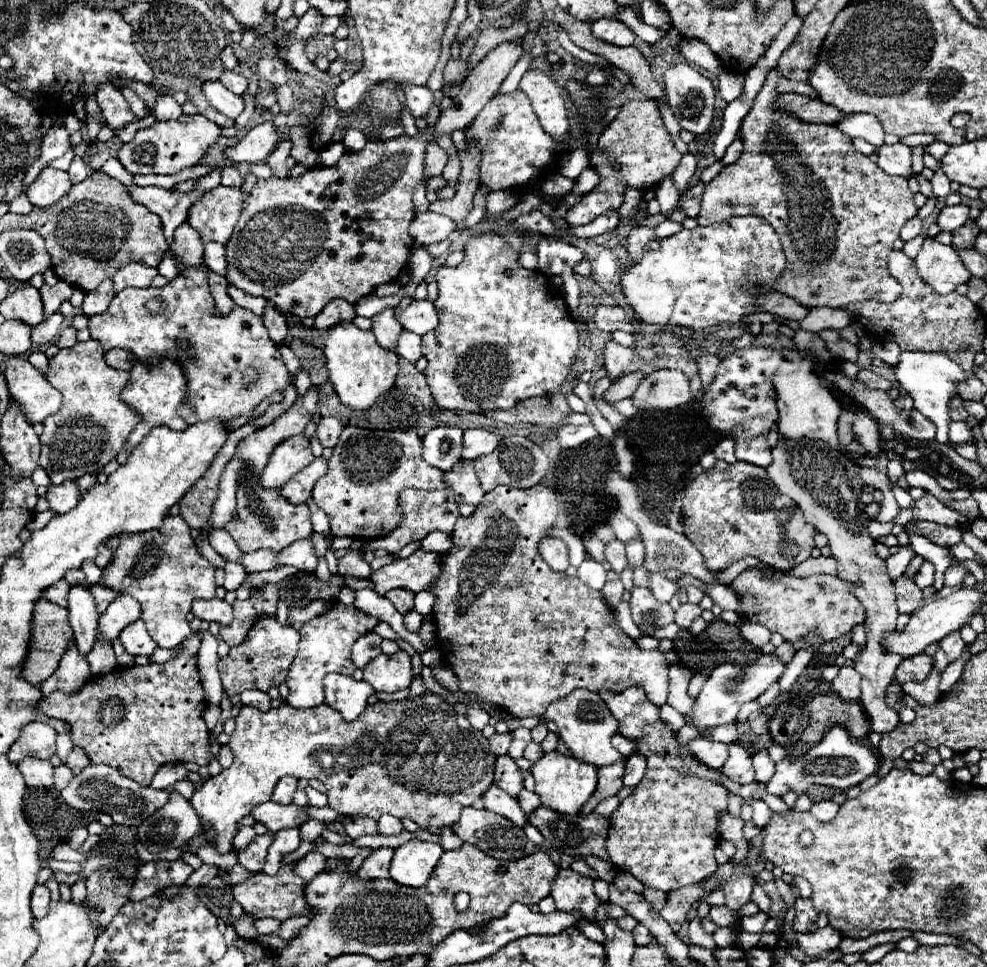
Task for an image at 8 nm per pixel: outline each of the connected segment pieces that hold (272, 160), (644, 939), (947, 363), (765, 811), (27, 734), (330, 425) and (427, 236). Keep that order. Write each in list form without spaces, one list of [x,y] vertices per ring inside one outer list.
[[[282,141],[282,143],[272,151],[272,155],[268,157],[268,166],[274,177],[280,177],[280,179],[286,179],[286,177],[288,177],[289,169],[286,169],[286,159],[288,159],[288,155],[290,155],[290,141]]]
[[[642,923],[636,925],[636,929],[632,931],[632,937],[634,937],[634,943],[636,943],[636,945],[650,945],[650,943],[654,941],[652,933],[650,933]]]
[[[912,351],[900,353],[900,359],[894,365],[894,373],[900,387],[914,399],[914,409],[918,409],[938,427],[936,441],[948,443],[948,423],[950,423],[948,403],[956,393],[956,385],[966,379],[966,373],[942,353],[912,353]]]
[[[752,801],[752,821],[762,829],[766,825],[766,821],[770,821],[770,807],[764,801]]]
[[[40,721],[28,723],[18,741],[10,747],[8,759],[12,763],[18,763],[24,757],[40,757],[40,759],[50,759],[56,751],[56,731]]]
[[[326,417],[318,423],[316,429],[316,439],[320,441],[322,447],[334,447],[338,443],[338,437],[342,433],[342,423],[336,417]]]
[[[426,211],[414,215],[414,221],[410,223],[410,237],[414,239],[414,243],[438,243],[444,241],[452,233],[452,229],[452,219]]]

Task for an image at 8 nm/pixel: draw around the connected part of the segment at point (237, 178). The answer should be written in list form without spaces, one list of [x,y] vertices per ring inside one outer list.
[[[234,165],[222,169],[222,185],[224,187],[240,187],[242,185],[242,175]]]

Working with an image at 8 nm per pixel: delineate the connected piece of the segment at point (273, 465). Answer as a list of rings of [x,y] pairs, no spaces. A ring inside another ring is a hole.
[[[304,435],[290,437],[270,457],[270,465],[266,465],[266,475],[260,477],[260,485],[264,489],[280,489],[286,485],[300,469],[314,461],[310,451],[310,441]]]

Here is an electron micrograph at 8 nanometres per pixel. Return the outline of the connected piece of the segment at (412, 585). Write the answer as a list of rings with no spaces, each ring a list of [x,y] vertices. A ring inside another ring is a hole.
[[[418,549],[406,559],[398,559],[390,565],[384,565],[370,577],[370,581],[374,583],[374,591],[378,595],[386,595],[388,591],[398,587],[410,589],[412,593],[428,589],[430,581],[438,577],[438,557],[438,553],[434,555]]]

